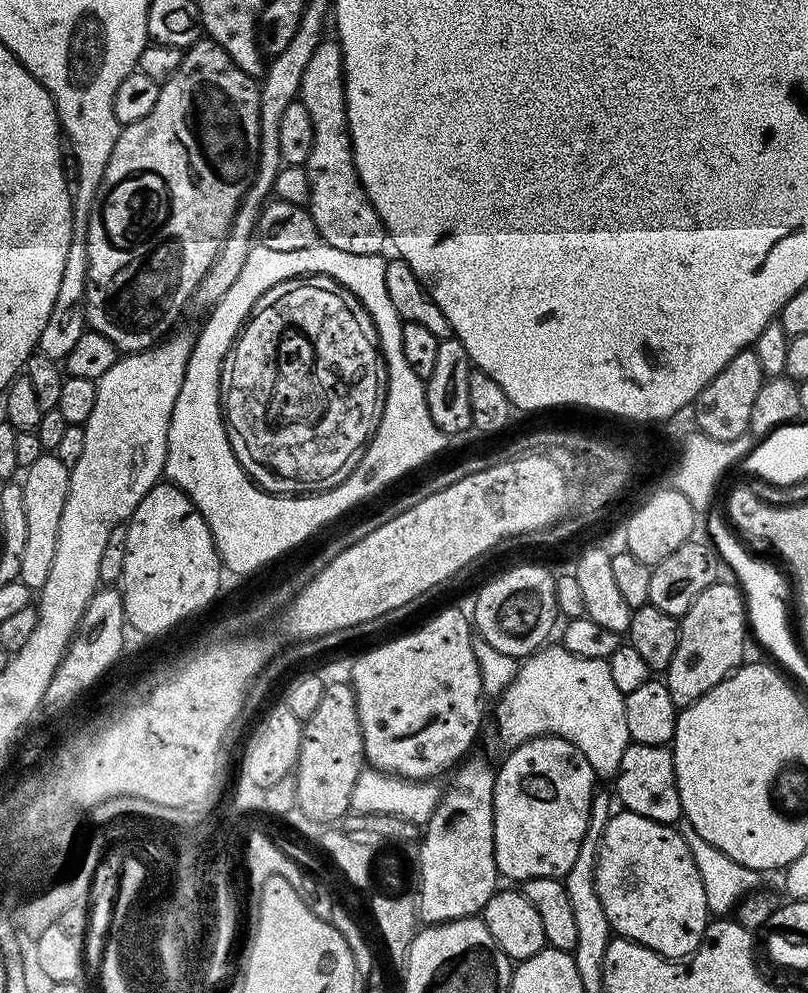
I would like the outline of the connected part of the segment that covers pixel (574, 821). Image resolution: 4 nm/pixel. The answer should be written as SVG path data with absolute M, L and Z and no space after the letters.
M535 736L533 740L528 740L524 744L517 744L511 749L512 753L505 758L496 768L496 781L494 782L494 794L492 795L492 805L494 806L494 862L497 873L508 880L523 882L530 878L563 878L574 866L574 858L578 858L578 850L586 838L586 830L590 822L590 810L592 809L592 798L597 791L598 777L595 770L586 762L586 754L578 750L568 740L563 740L560 736Z

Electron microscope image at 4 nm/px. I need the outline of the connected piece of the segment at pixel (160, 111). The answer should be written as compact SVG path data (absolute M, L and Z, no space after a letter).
M201 38L185 51L182 66L170 74L170 78L160 86L158 102L154 102L154 110L146 114L146 118L138 122L123 125L118 134L118 142L114 142L114 150L110 150L110 162L106 162L106 174L102 174L102 182L98 186L98 194L88 211L86 227L88 236L84 240L88 265L86 266L86 290L84 291L84 318L91 331L102 334L114 342L121 353L146 352L157 342L165 339L173 331L172 323L180 316L180 311L195 297L202 278L206 278L206 270L216 261L218 250L228 236L232 227L232 219L238 210L240 200L252 185L252 175L256 173L256 159L260 153L260 89L257 81L248 76L213 40Z

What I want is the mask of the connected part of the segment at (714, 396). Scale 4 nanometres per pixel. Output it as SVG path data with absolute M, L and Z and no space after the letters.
M745 350L730 358L721 372L696 395L695 427L718 442L730 442L745 435L748 432L750 410L754 410L754 398L758 398L758 390L764 385L765 379L756 351Z

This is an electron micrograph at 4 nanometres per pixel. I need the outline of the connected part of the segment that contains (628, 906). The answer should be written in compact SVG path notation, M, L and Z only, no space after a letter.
M627 810L613 811L611 818L606 822L606 830L602 834L596 850L596 889L598 890L598 902L602 902L602 910L606 910L606 918L617 937L632 940L636 944L654 950L659 956L680 962L691 956L702 942L704 931L708 929L710 923L710 913L706 906L706 890L702 886L702 874L698 874L698 866L694 866L694 854L690 854L690 846L686 836L680 832L675 832L676 830L671 824L642 818L642 814L634 814Z

